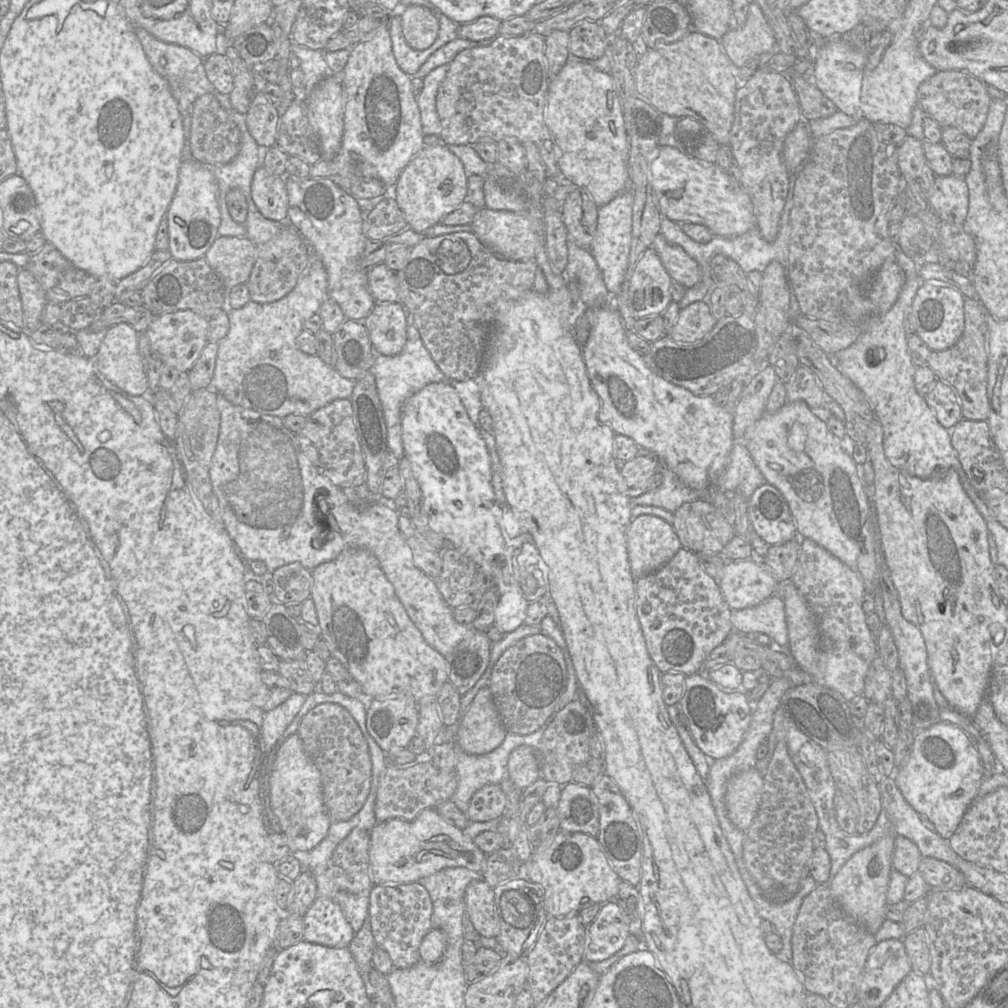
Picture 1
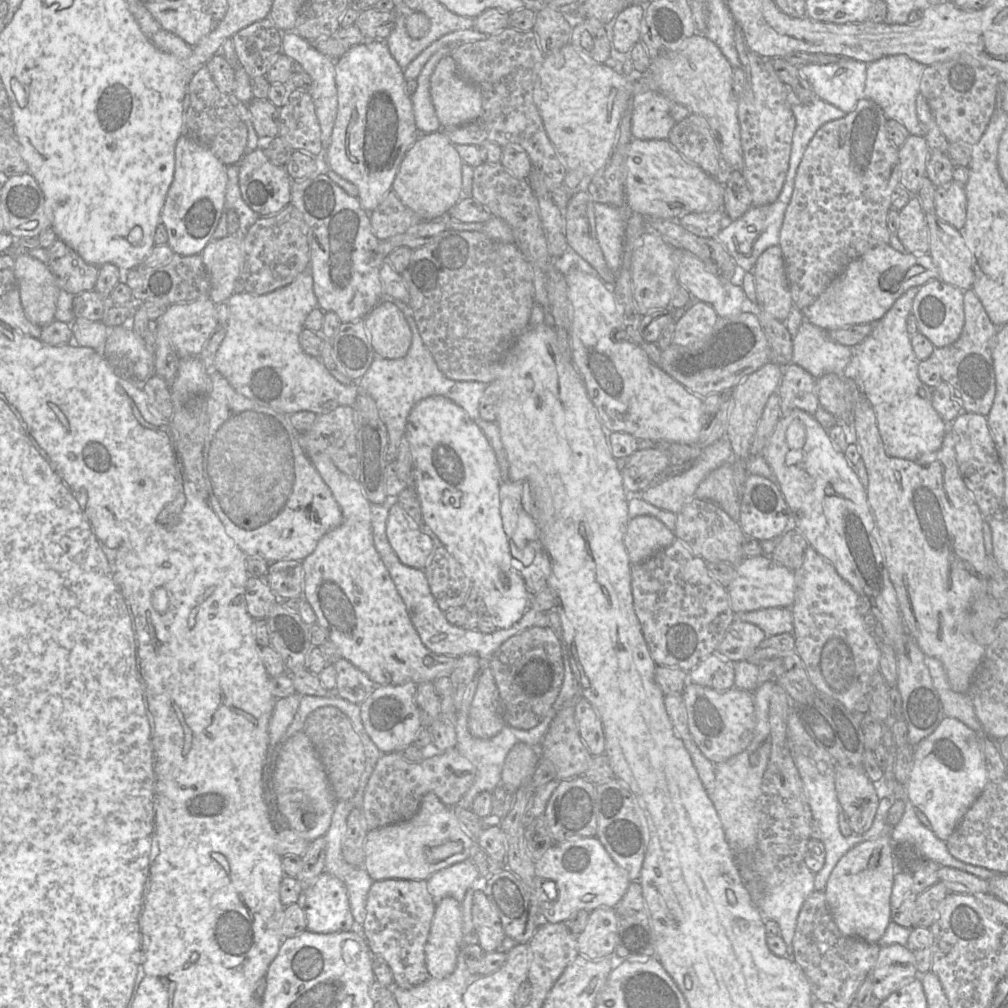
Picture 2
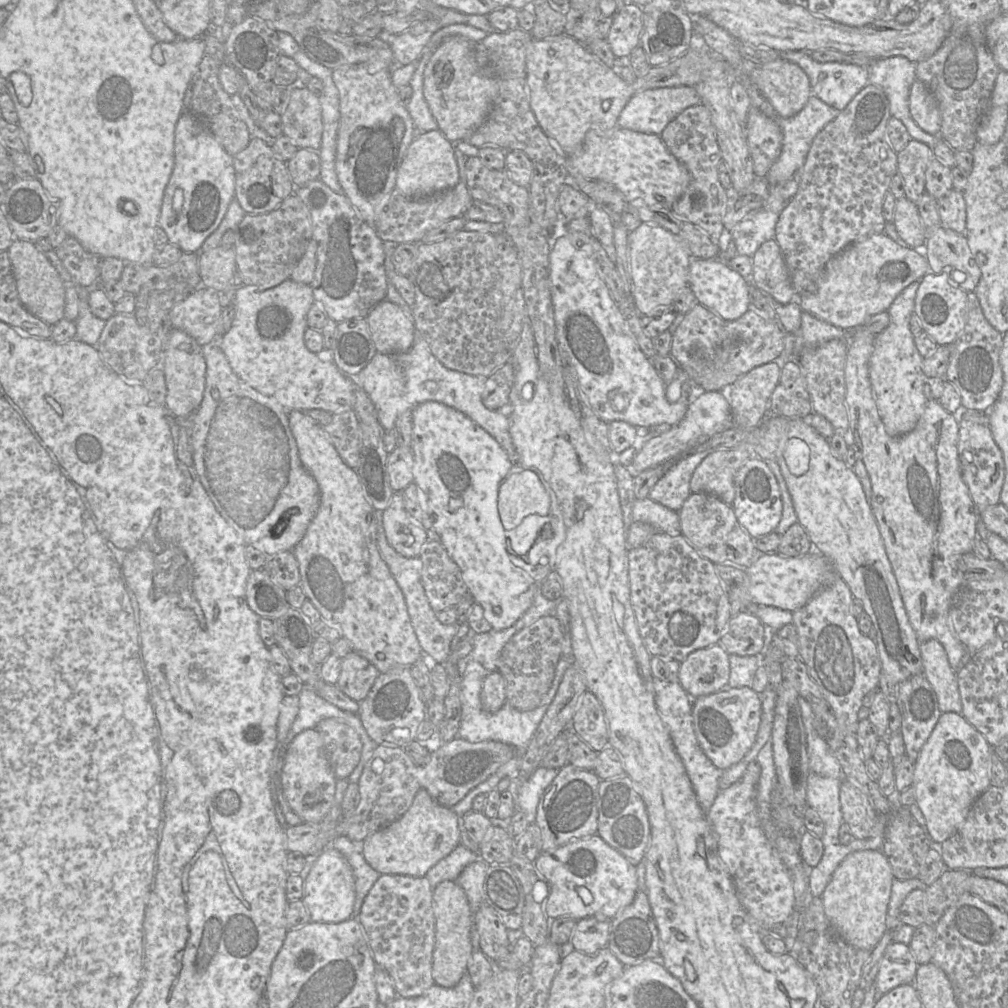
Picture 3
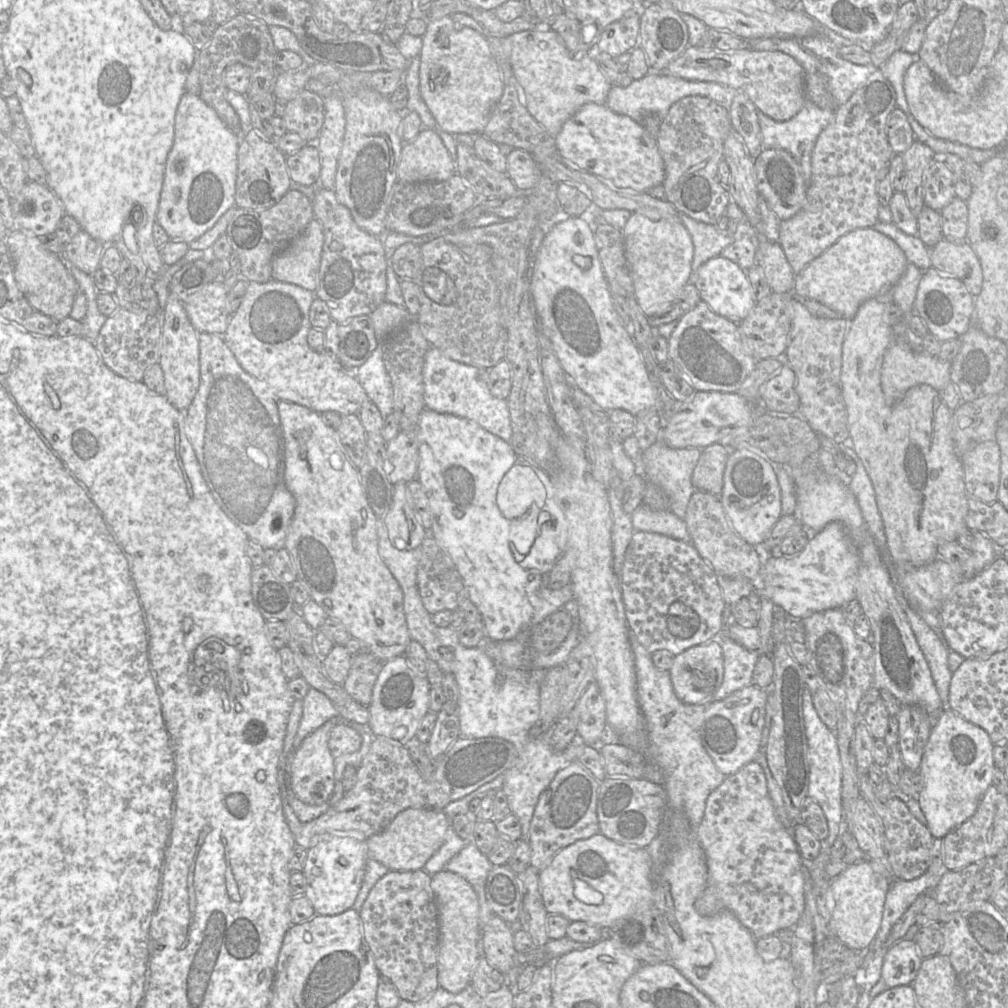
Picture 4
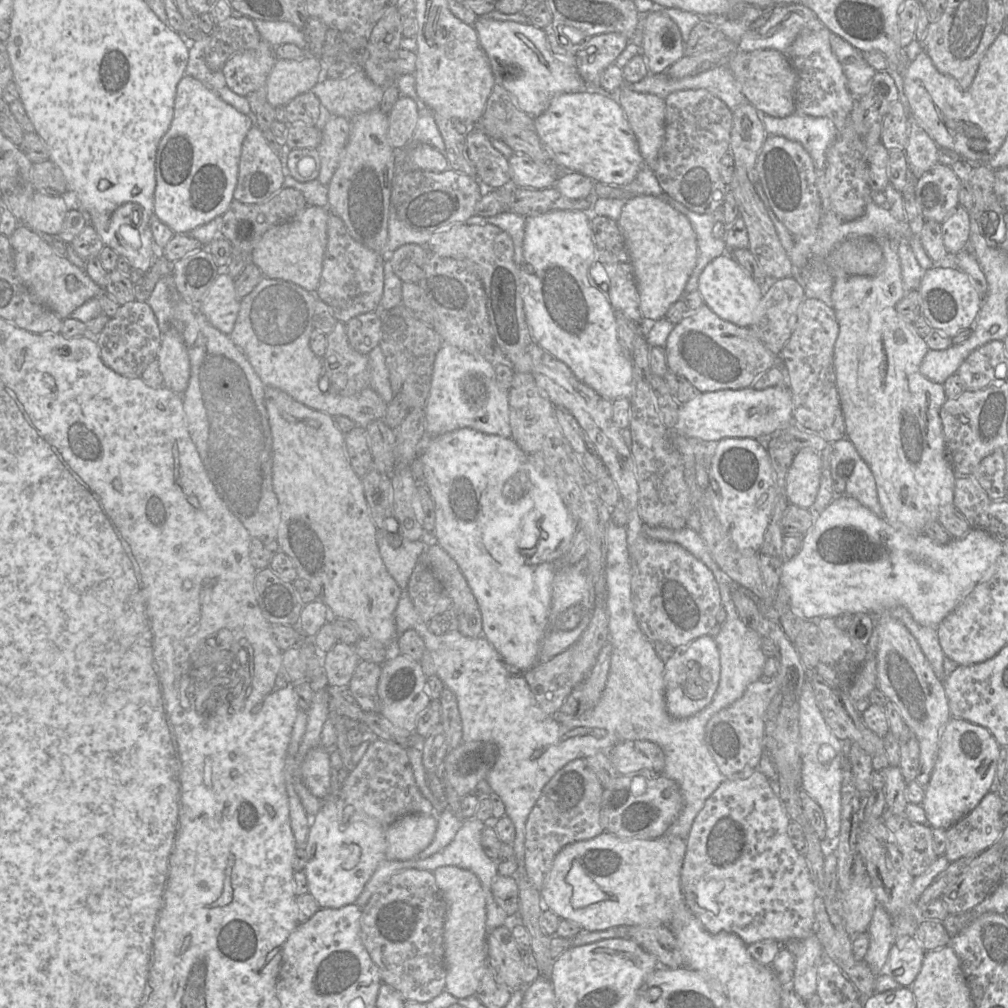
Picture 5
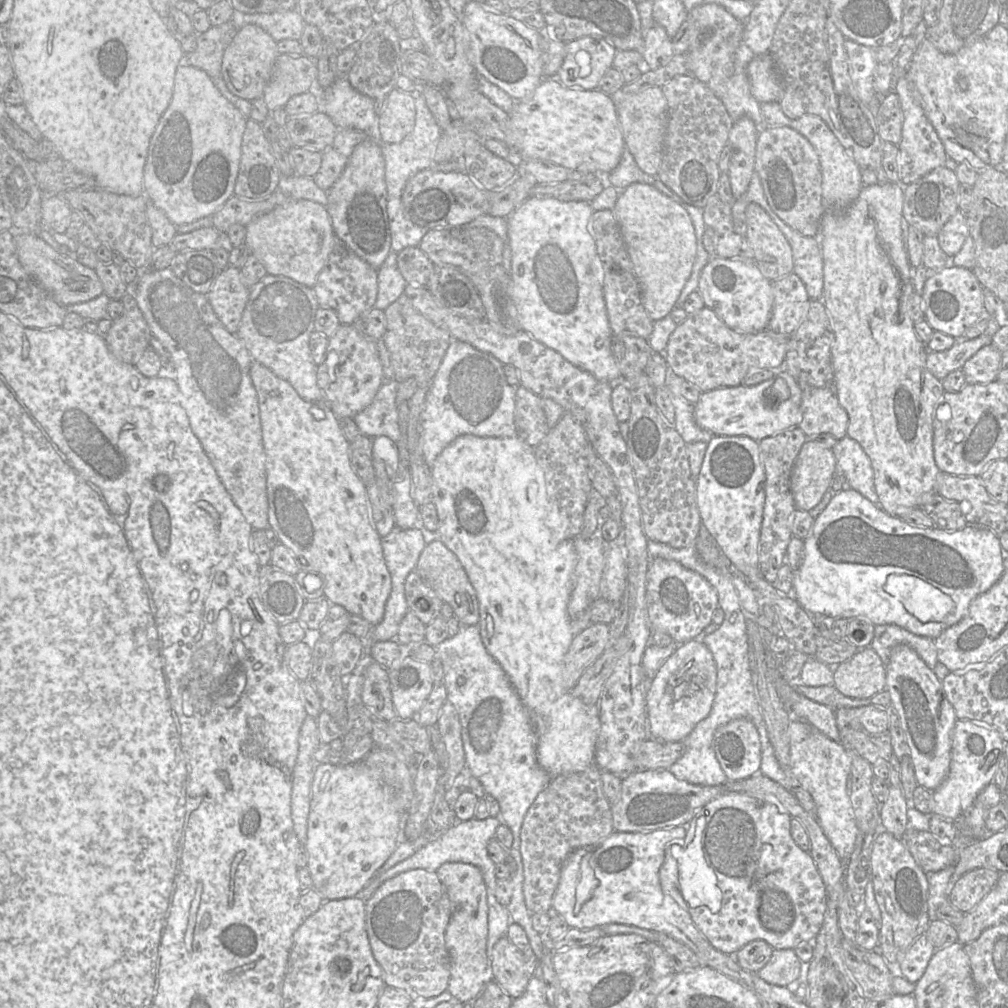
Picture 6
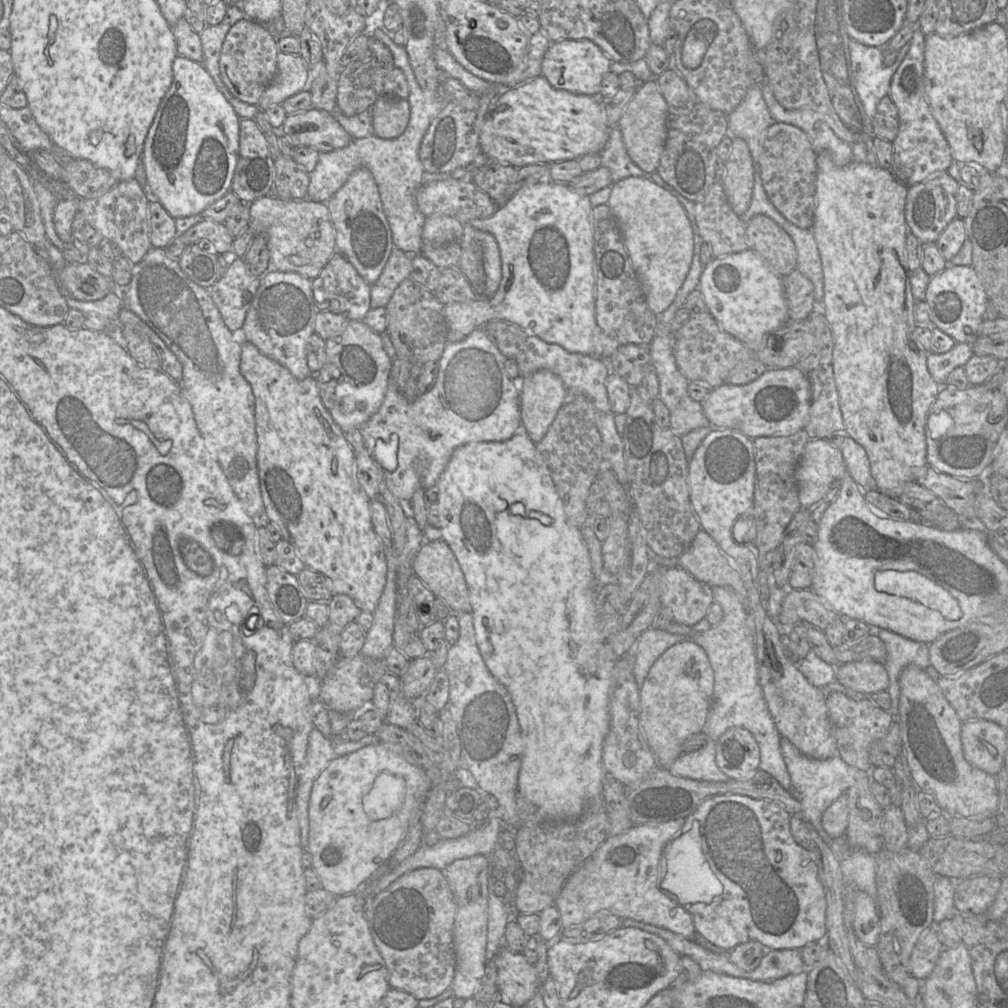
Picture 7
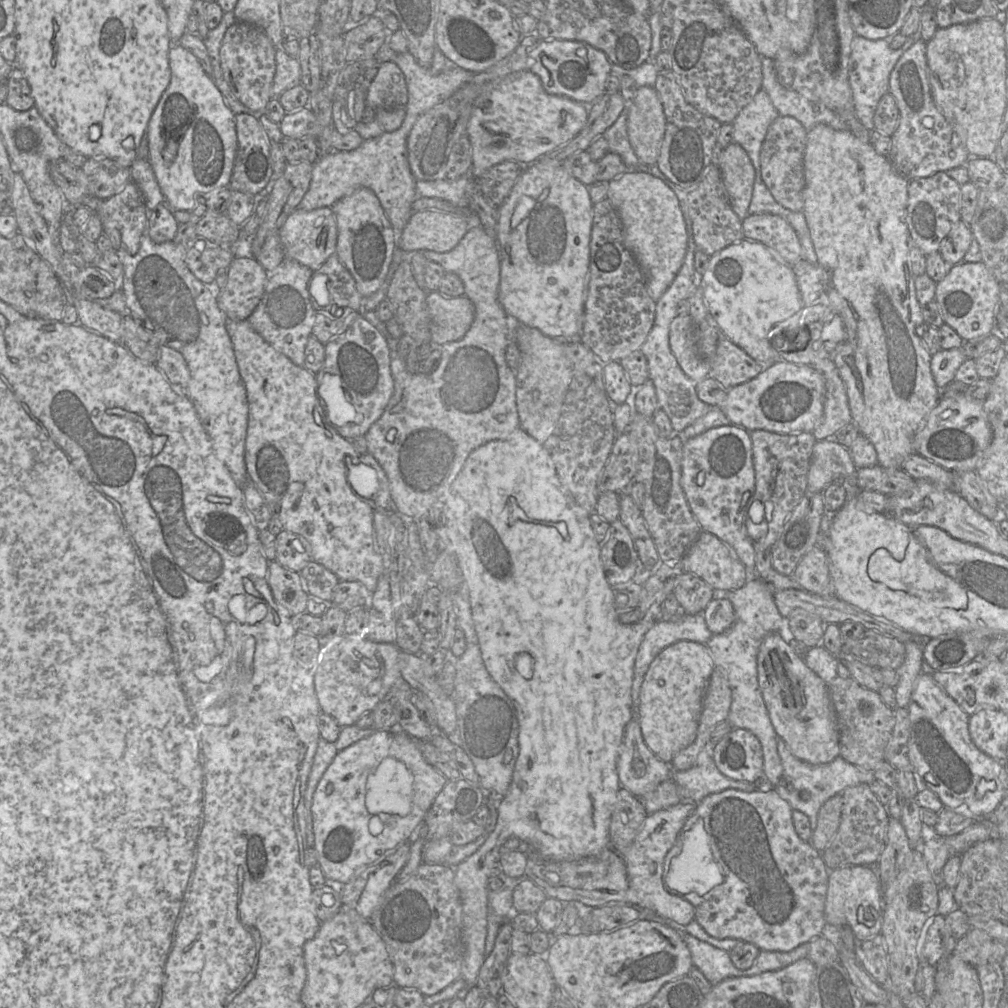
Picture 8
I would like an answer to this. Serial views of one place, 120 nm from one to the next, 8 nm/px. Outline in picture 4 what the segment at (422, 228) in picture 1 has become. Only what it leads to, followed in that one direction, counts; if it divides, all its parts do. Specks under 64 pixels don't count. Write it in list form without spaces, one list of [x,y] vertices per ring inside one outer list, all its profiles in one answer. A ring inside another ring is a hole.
[[[423,128],[411,141],[404,143],[397,169],[399,181],[408,183],[442,182],[456,173],[456,164],[435,129]]]

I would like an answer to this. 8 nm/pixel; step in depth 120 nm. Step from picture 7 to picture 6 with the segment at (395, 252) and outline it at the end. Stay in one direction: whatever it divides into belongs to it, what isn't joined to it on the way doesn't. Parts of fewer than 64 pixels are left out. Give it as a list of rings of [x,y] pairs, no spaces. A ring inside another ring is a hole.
[[[391,251],[384,263],[377,269],[378,293],[374,307],[385,310],[403,293],[407,282],[397,265],[397,253]]]

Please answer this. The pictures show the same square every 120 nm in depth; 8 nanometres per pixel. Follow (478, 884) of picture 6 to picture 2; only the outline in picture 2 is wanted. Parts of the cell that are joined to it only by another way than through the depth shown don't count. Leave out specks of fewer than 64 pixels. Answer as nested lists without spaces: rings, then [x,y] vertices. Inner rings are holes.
[[[444,897],[436,904],[425,945],[425,961],[430,977],[444,979],[451,975],[463,946],[461,903],[452,897]]]

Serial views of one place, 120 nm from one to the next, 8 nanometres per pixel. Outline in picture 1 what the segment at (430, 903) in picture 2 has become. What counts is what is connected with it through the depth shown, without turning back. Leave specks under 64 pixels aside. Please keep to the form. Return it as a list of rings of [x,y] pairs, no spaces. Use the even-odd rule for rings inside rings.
[[[386,882],[374,885],[369,894],[368,918],[377,947],[384,949],[390,956],[393,967],[406,969],[420,960],[419,948],[422,940],[432,929],[433,904],[427,889],[419,882],[395,883]]]

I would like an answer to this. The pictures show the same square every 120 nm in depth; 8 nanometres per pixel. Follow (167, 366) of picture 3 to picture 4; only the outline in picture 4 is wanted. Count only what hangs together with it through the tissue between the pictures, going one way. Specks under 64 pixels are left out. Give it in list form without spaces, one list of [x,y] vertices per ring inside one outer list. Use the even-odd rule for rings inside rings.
[[[169,293],[163,313],[159,365],[164,374],[165,396],[179,411],[191,405],[200,384],[200,355],[198,332],[192,326],[184,303]]]

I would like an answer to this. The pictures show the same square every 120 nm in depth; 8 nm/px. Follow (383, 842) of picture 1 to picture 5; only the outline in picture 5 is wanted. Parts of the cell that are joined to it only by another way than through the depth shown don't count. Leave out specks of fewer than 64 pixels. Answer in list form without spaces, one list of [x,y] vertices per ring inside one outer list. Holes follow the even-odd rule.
[[[413,813],[394,821],[386,828],[386,859],[414,859],[433,841],[437,824],[435,814]]]

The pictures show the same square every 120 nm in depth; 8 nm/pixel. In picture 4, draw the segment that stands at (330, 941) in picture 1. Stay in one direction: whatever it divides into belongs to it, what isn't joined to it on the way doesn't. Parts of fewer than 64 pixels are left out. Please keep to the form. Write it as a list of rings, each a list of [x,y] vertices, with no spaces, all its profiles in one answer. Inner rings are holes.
[[[351,837],[326,839],[307,850],[302,871],[306,880],[305,895],[317,915],[337,915],[353,907],[363,882],[368,858],[366,841]]]

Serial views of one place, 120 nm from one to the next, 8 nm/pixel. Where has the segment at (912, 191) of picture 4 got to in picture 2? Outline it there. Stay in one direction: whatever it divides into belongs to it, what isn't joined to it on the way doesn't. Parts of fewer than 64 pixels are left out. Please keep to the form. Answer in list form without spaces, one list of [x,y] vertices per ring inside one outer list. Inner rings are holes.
[[[909,135],[898,148],[899,184],[911,195],[917,195],[926,176],[930,148],[924,136]]]

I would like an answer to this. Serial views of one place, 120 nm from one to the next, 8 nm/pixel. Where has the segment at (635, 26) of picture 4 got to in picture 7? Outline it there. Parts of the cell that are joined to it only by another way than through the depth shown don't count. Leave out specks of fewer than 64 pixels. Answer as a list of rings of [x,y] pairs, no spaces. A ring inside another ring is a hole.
[[[587,39],[551,43],[542,61],[542,75],[556,89],[576,94],[600,96],[603,77],[610,71],[611,60],[594,42]]]

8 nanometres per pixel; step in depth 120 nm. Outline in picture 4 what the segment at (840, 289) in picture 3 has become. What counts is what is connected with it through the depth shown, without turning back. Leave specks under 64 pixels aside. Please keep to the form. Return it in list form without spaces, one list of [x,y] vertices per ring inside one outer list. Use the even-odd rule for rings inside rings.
[[[860,228],[841,236],[795,275],[794,295],[820,302],[848,321],[867,300],[893,288],[902,276],[907,258],[888,236],[873,228]]]

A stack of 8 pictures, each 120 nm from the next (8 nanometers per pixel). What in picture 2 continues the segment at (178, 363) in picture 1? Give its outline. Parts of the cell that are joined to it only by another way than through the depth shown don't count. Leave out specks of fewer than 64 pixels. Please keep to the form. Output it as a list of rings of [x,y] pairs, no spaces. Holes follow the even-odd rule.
[[[210,296],[172,304],[156,322],[179,357],[199,357],[219,324],[216,304]]]

